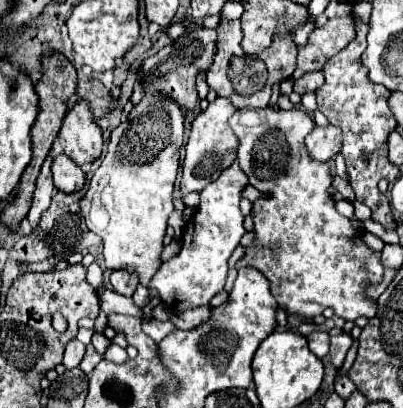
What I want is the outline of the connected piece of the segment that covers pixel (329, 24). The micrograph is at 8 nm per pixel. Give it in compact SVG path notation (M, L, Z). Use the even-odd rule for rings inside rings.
M331 18L323 26L315 26L309 34L305 46L299 46L297 54L297 68L293 78L301 78L305 72L321 70L325 60L339 54L343 46L347 46L355 38L355 24L353 18Z

